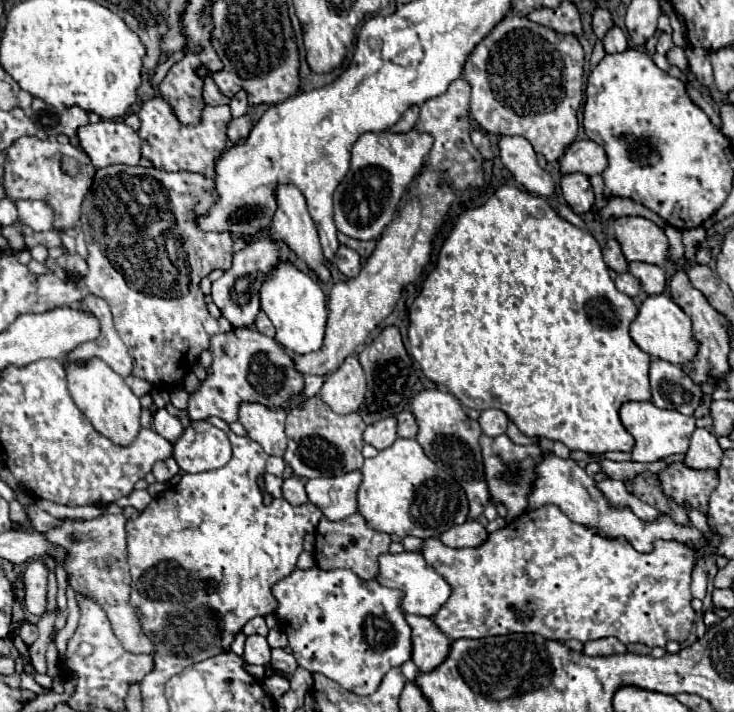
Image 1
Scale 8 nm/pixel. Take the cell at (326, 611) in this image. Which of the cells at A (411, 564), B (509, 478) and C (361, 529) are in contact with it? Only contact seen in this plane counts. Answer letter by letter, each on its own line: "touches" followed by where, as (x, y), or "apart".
A: touches (395, 589)
B: apart
C: touches (346, 568)

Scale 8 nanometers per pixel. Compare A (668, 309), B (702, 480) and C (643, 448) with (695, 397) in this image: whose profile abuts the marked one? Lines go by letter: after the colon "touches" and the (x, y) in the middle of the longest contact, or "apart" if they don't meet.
A: touches (668, 361)
B: apart
C: touches (671, 410)

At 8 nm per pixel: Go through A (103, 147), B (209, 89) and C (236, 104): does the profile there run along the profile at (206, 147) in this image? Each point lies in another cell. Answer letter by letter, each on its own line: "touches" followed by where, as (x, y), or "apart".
A: touches (142, 142)
B: touches (215, 105)
C: touches (230, 110)

